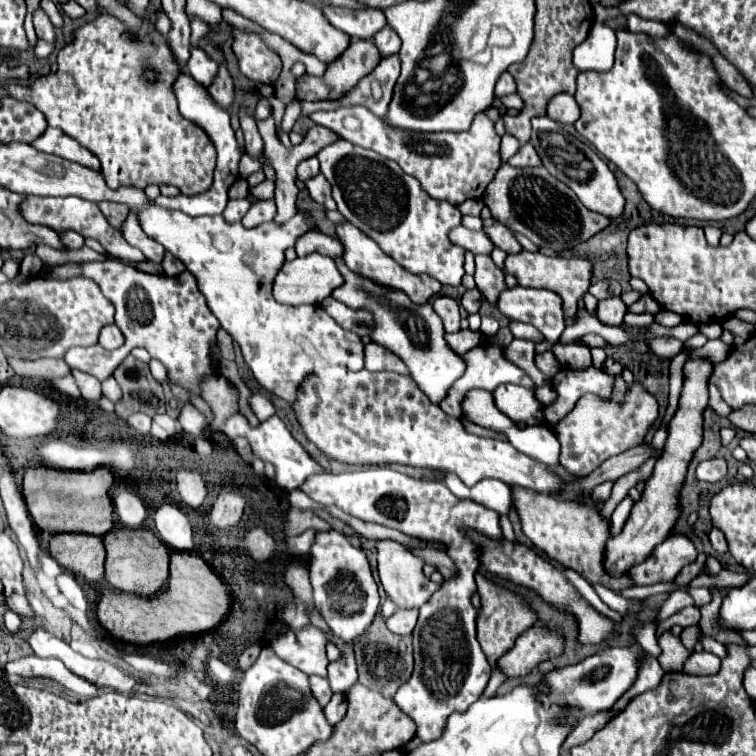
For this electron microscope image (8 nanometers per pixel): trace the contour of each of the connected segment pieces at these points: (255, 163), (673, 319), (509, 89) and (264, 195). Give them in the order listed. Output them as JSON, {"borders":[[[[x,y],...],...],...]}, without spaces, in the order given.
{"borders":[[[[245,154],[243,160],[239,162],[239,174],[241,174],[241,178],[247,178],[253,172],[259,172],[259,170],[263,170],[263,164],[257,158],[251,158],[249,154]]],[[[661,308],[661,310],[655,314],[655,322],[661,324],[661,326],[667,326],[667,328],[673,328],[673,326],[685,322],[685,320],[683,320],[683,316],[679,316],[679,314],[675,314],[675,312],[669,312],[669,310]]],[[[509,72],[501,74],[497,86],[495,86],[495,96],[505,96],[505,94],[513,94],[515,92],[515,80],[511,78]]],[[[267,178],[259,186],[251,188],[251,196],[255,196],[257,200],[267,200],[267,198],[273,198],[273,190],[275,190],[275,182]]]]}

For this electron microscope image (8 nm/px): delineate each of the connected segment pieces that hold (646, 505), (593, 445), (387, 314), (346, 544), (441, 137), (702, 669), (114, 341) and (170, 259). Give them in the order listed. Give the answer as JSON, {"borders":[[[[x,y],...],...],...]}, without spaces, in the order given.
{"borders":[[[[703,360],[687,362],[683,368],[685,380],[683,380],[683,390],[681,390],[681,398],[679,398],[679,410],[669,424],[669,436],[667,436],[667,442],[663,448],[663,456],[657,460],[655,470],[649,476],[645,490],[641,494],[641,500],[633,506],[631,516],[627,518],[623,530],[615,538],[607,540],[603,568],[611,578],[621,578],[625,574],[625,570],[643,562],[647,556],[651,556],[655,546],[661,544],[663,540],[667,540],[667,536],[679,516],[677,492],[685,480],[687,464],[689,464],[693,452],[701,444],[701,436],[703,436],[703,416],[701,414],[709,402],[707,382],[711,376],[711,368],[713,366]]],[[[617,376],[615,400],[611,400],[611,404],[603,404],[603,400],[599,400],[597,396],[583,396],[575,404],[575,408],[555,426],[555,436],[561,444],[561,464],[573,476],[587,476],[589,470],[599,468],[607,458],[639,444],[657,416],[657,400],[637,382],[633,382],[631,392],[627,392],[623,378]]],[[[343,260],[335,262],[343,272],[345,284],[343,288],[337,288],[333,296],[337,300],[343,300],[345,304],[351,304],[351,308],[371,308],[371,312],[379,316],[379,328],[375,328],[375,332],[371,334],[373,342],[393,348],[397,356],[403,356],[417,386],[427,394],[433,404],[439,404],[439,400],[443,400],[443,396],[447,394],[447,388],[451,388],[451,384],[463,374],[463,360],[459,360],[459,356],[447,346],[439,316],[435,316],[429,304],[413,304],[411,300],[407,300],[407,296],[403,296],[403,292],[387,292],[387,288],[379,288],[377,284],[371,284],[371,280],[355,276],[355,272],[351,272],[343,264]]],[[[315,532],[309,572],[317,610],[337,636],[341,636],[345,642],[353,642],[369,628],[379,608],[377,582],[373,580],[367,556],[363,554],[363,550],[355,548],[343,532]]],[[[341,106],[337,110],[319,110],[309,114],[309,118],[315,124],[333,130],[343,140],[349,140],[361,148],[369,148],[389,160],[395,160],[403,172],[415,176],[423,184],[429,196],[435,196],[437,200],[447,200],[453,206],[465,202],[467,198],[483,198],[487,184],[495,178],[495,172],[501,166],[501,138],[495,134],[495,126],[485,114],[475,116],[467,132],[435,134],[393,128],[365,106]]],[[[693,652],[691,658],[687,660],[683,672],[695,674],[695,676],[709,676],[709,674],[719,672],[719,664],[721,664],[721,658],[717,658],[711,652]]],[[[109,324],[101,330],[99,334],[99,344],[105,348],[105,350],[115,350],[119,346],[123,346],[123,334],[121,330],[115,326],[115,324]]],[[[165,254],[165,260],[163,260],[163,270],[165,270],[165,274],[169,274],[169,276],[175,276],[175,274],[181,274],[183,270],[185,270],[185,264],[181,262],[181,260],[177,260],[173,254]]]]}

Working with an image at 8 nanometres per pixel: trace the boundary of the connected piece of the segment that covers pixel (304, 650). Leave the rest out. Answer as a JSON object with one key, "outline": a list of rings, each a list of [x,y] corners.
{"outline":[[[309,626],[303,632],[285,632],[277,640],[273,640],[275,652],[293,664],[295,668],[317,676],[327,676],[327,656],[325,656],[327,638],[315,626]]]}

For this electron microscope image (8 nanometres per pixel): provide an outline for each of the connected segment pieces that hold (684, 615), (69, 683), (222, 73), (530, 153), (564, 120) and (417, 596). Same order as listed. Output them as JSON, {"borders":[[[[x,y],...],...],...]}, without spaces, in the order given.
{"borders":[[[[695,606],[684,608],[683,610],[672,615],[671,617],[661,621],[658,624],[656,636],[658,638],[665,630],[669,629],[672,624],[678,624],[681,627],[685,628],[687,626],[698,624],[700,618],[701,613],[699,608],[696,608]]],[[[23,656],[15,662],[9,662],[3,666],[5,674],[9,676],[19,676],[19,678],[27,678],[27,676],[45,676],[51,678],[55,682],[59,682],[61,686],[65,686],[67,690],[75,692],[75,694],[83,694],[83,696],[101,696],[103,690],[97,688],[95,684],[91,684],[89,680],[83,680],[81,676],[75,676],[71,670],[67,670],[63,666],[61,660],[55,658],[39,658],[39,656]]],[[[219,68],[219,76],[215,78],[215,84],[211,84],[209,88],[211,98],[221,106],[221,108],[231,108],[233,100],[235,100],[235,86],[233,80],[227,72],[227,68]]],[[[525,144],[519,148],[519,152],[509,160],[509,164],[513,168],[527,168],[527,166],[541,166],[541,160],[535,152],[535,148],[531,148],[531,144]]],[[[559,94],[547,106],[547,116],[559,124],[573,124],[579,118],[579,106],[573,96]]],[[[377,540],[375,542],[377,548],[377,562],[379,562],[379,578],[381,584],[385,588],[385,592],[401,606],[401,608],[413,608],[413,606],[421,606],[429,600],[429,596],[441,588],[441,584],[431,582],[425,574],[423,574],[423,566],[425,560],[417,554],[413,554],[409,548],[405,548],[403,544],[395,542],[395,540]]]]}

